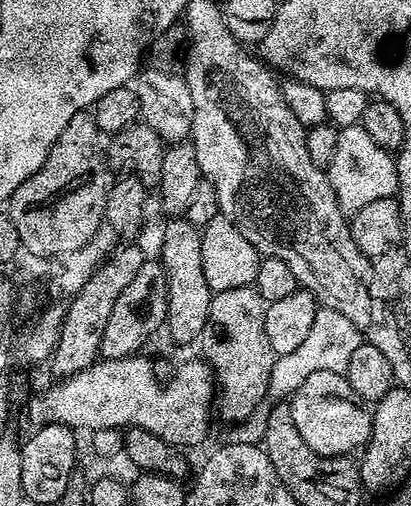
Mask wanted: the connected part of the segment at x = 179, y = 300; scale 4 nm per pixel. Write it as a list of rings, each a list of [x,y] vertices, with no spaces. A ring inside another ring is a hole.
[[[173,217],[168,222],[165,235],[169,239],[177,240],[159,256],[159,262],[165,269],[165,284],[169,286],[167,332],[169,331],[170,337],[177,343],[196,344],[201,338],[201,330],[207,325],[207,317],[215,293],[207,285],[207,277],[203,277],[201,249],[194,242],[199,235],[198,228],[192,227],[184,217]]]

